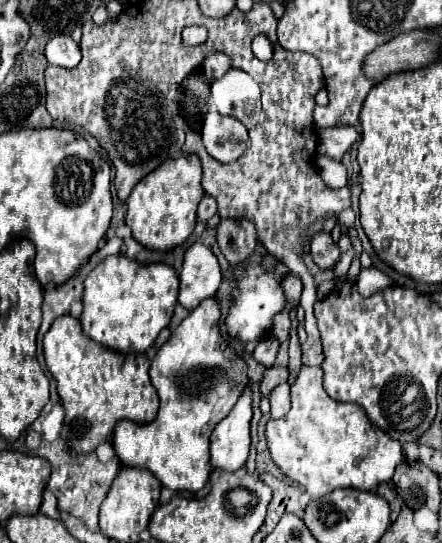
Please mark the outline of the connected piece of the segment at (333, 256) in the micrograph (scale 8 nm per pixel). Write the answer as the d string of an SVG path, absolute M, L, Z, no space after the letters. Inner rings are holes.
M318 232L310 244L310 256L318 268L330 270L340 260L340 250L338 250L336 242L330 238L330 234Z

